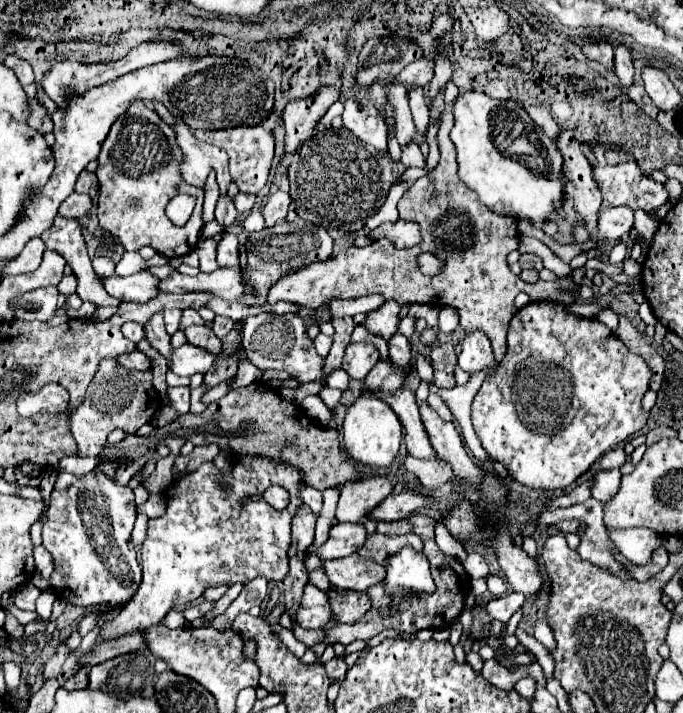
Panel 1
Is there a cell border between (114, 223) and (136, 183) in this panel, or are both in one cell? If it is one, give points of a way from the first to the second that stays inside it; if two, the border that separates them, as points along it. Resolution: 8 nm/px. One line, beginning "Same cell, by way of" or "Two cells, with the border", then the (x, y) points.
Same cell, by way of (117, 216)

